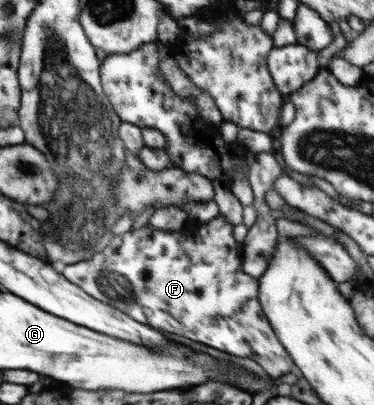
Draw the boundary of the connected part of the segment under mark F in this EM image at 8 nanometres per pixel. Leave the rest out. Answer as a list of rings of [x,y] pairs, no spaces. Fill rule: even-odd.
[[[216,216],[199,225],[195,233],[183,228],[166,232],[143,226],[118,235],[106,250],[96,256],[86,257],[74,265],[64,266],[60,272],[91,297],[127,313],[136,321],[144,321],[144,325],[182,335],[181,339],[186,337],[236,357],[248,357],[262,365],[272,377],[280,377],[284,373],[290,373],[296,365],[280,343],[261,308],[258,299],[259,281],[242,270],[242,244],[236,242],[233,237],[238,229],[222,216]]]

